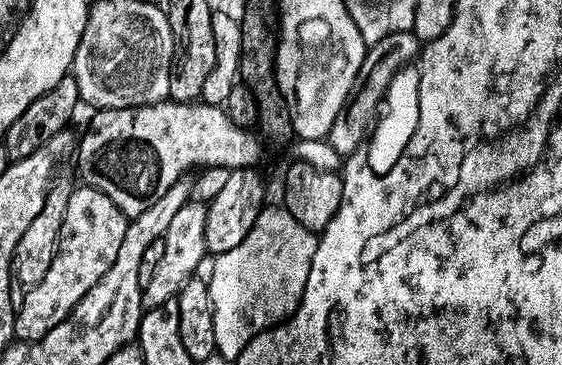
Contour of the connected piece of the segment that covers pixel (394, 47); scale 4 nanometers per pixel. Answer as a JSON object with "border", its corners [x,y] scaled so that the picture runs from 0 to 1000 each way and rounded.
{"border":[[[733,85],[703,88],[685,99],[685,110],[671,110],[653,129],[653,151],[635,197],[635,219],[600,318],[593,329],[593,351],[582,364],[580,389],[600,405],[605,436],[617,436],[628,416],[635,416],[648,397],[657,359],[671,323],[671,304],[687,263],[694,222],[708,192],[733,178],[749,145],[749,118]]]}

